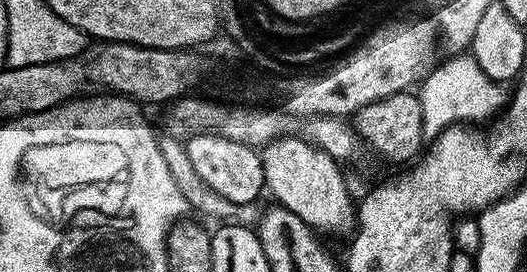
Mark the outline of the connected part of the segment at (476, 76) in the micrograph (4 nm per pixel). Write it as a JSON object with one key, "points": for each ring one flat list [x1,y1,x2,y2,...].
{"points":[[453,54,445,59,440,61,439,66,434,66,419,85,419,99,423,110,423,134,425,140,429,142,452,124,492,121,507,104,506,85,487,78,487,74,479,70,479,62,475,62,471,54]]}

